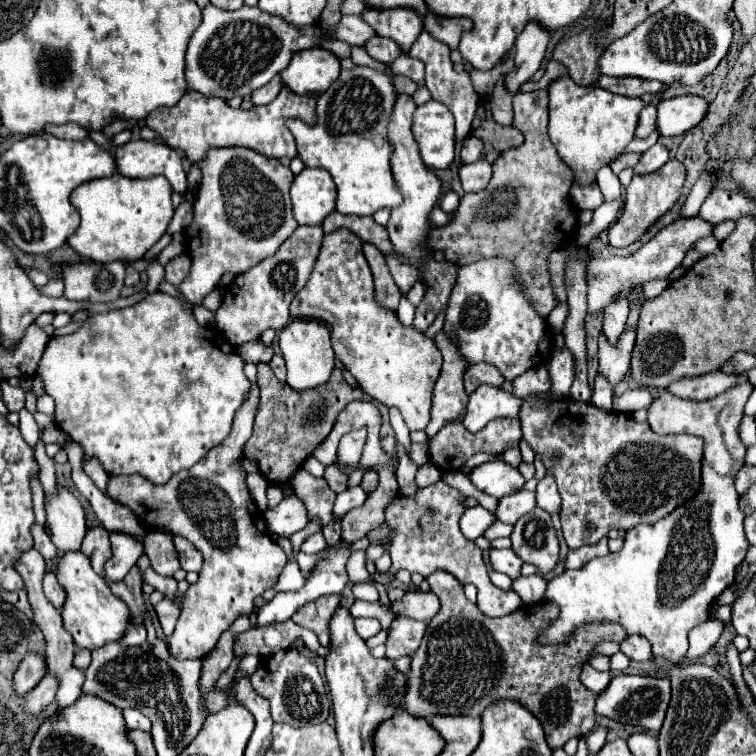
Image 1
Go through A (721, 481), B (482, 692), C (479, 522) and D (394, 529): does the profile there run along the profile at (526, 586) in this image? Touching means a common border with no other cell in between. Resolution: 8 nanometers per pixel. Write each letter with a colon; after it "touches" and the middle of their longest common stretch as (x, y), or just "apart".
A: touches (544, 590)
B: touches (532, 603)
C: apart
D: touches (517, 595)

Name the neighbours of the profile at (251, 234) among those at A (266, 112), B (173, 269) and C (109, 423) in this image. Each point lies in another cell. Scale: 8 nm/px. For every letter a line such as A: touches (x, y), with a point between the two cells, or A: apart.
A: touches (238, 147)
B: touches (190, 268)
C: touches (187, 299)

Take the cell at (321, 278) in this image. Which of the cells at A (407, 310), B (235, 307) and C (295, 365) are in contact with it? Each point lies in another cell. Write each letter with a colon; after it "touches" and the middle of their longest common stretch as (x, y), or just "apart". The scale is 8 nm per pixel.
A: touches (400, 321)
B: touches (307, 279)
C: touches (322, 323)

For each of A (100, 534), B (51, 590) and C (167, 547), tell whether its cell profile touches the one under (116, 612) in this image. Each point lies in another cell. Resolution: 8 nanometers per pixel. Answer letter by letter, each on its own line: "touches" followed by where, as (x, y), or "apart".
A: touches (91, 564)
B: touches (61, 586)
C: apart

